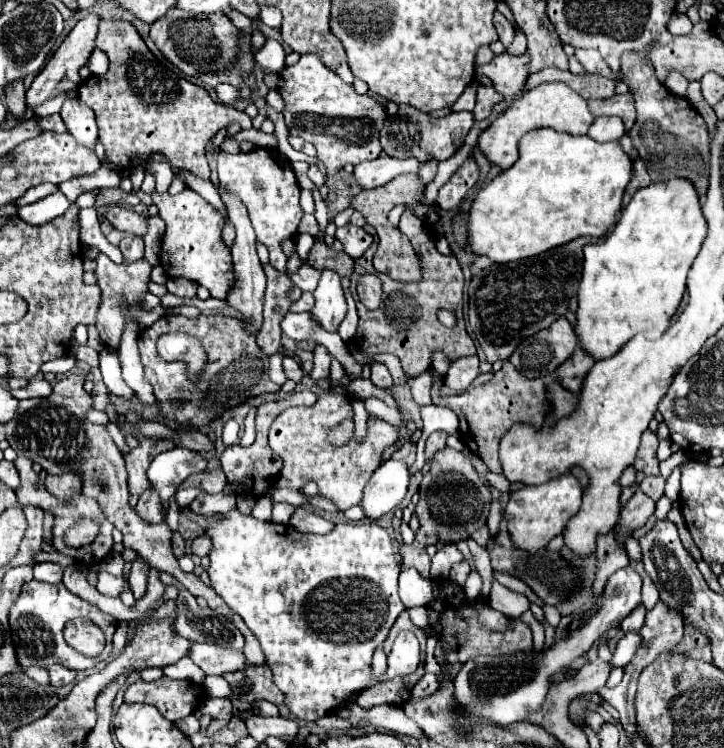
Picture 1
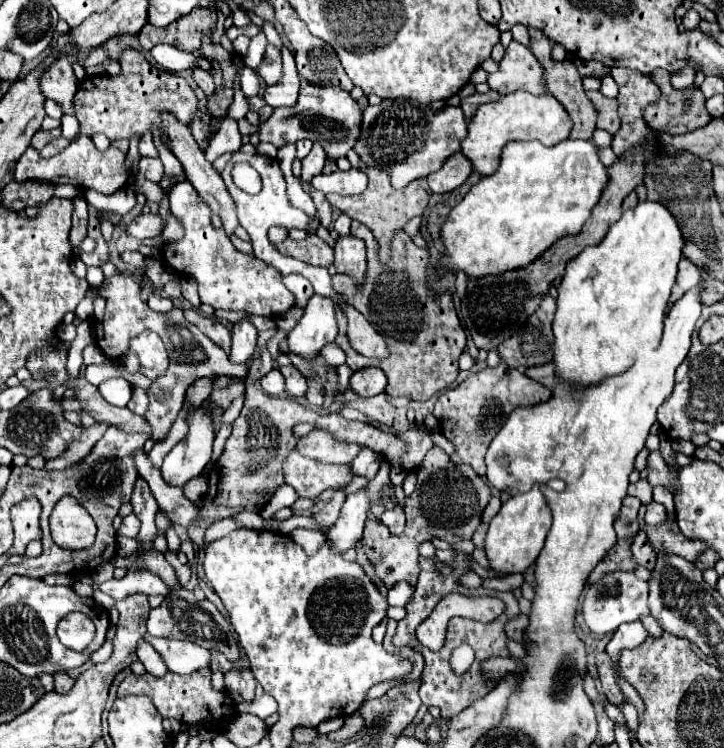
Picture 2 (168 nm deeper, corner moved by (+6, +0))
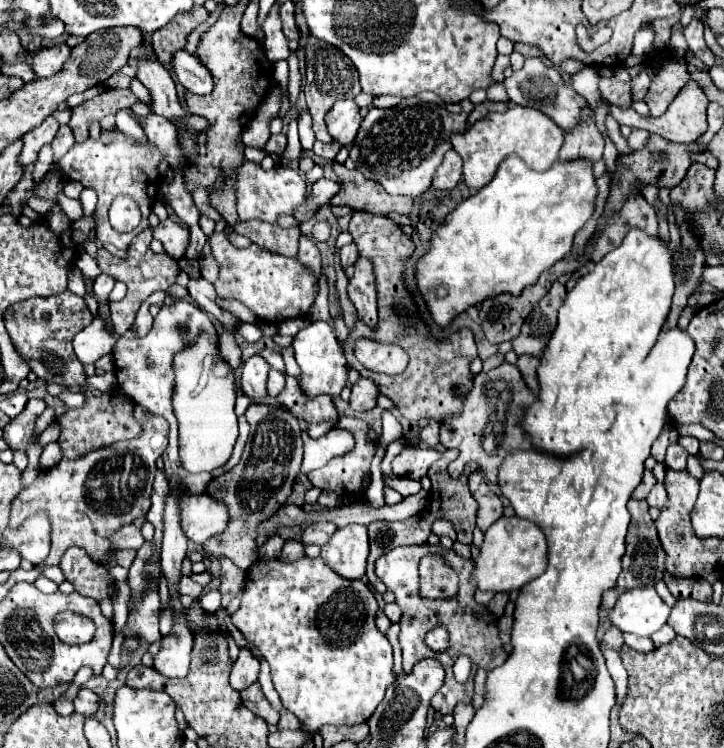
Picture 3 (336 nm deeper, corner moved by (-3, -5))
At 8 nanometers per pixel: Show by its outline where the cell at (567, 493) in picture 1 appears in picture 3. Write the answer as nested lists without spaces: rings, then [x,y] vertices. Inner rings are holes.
[[[502,516],[496,520],[488,532],[484,534],[484,544],[480,548],[480,556],[474,562],[474,578],[478,582],[480,590],[492,590],[492,592],[504,592],[504,590],[518,590],[536,576],[540,576],[546,570],[548,564],[548,542],[544,534],[540,532],[540,526],[536,526],[532,520],[524,520],[518,516]]]

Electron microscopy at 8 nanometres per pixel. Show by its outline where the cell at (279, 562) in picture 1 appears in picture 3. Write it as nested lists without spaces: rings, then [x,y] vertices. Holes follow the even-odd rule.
[[[302,556],[296,562],[258,558],[246,570],[242,602],[232,614],[232,624],[268,660],[272,682],[284,708],[300,720],[302,730],[318,732],[326,724],[354,726],[366,722],[382,702],[386,688],[396,680],[392,674],[392,648],[376,628],[376,612],[378,602],[372,590],[362,580],[342,578],[322,558]],[[372,648],[388,648],[388,656],[372,658]]]

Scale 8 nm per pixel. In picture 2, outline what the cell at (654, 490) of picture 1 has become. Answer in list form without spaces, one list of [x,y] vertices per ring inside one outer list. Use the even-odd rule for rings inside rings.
[[[639,479],[637,483],[631,483],[629,489],[627,489],[627,493],[633,495],[633,497],[637,497],[641,503],[651,501],[651,485],[649,485],[647,479]]]

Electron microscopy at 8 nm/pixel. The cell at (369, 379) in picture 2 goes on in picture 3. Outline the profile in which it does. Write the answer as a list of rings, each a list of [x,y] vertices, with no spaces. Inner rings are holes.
[[[360,378],[352,386],[352,396],[350,396],[350,406],[358,412],[372,410],[376,406],[376,398],[380,396],[380,390],[376,390],[376,382],[368,378]]]

